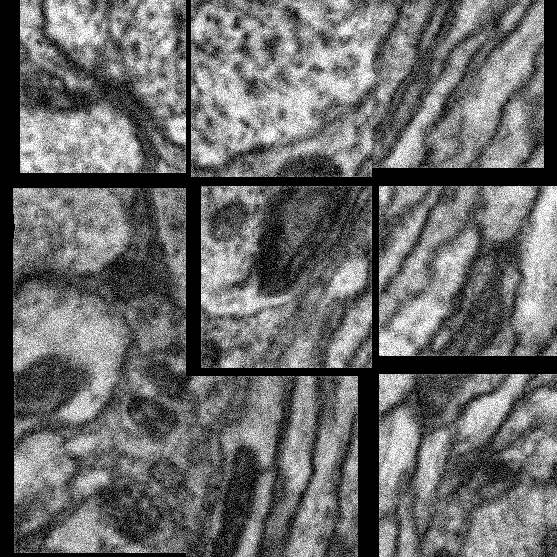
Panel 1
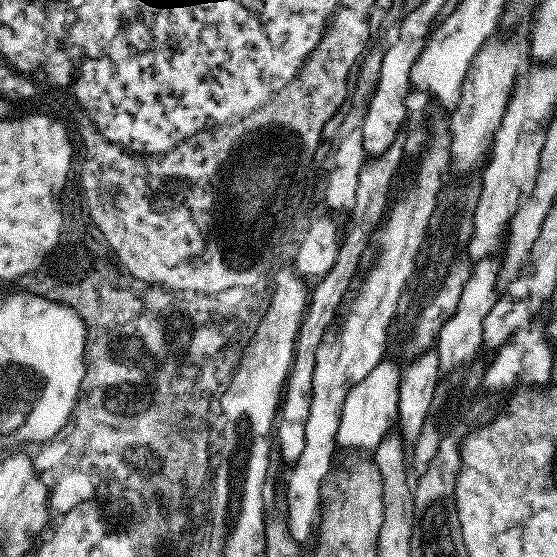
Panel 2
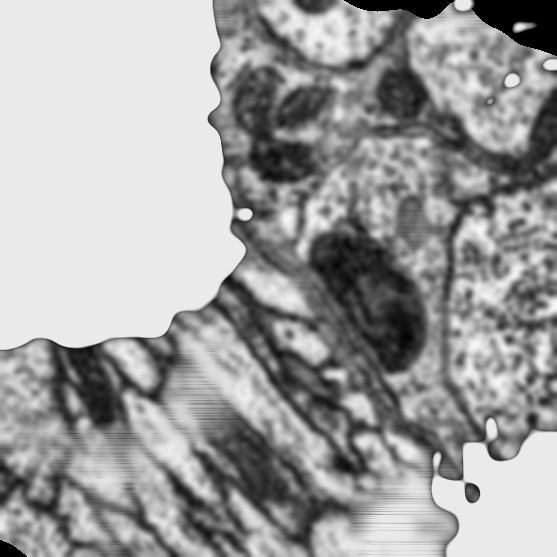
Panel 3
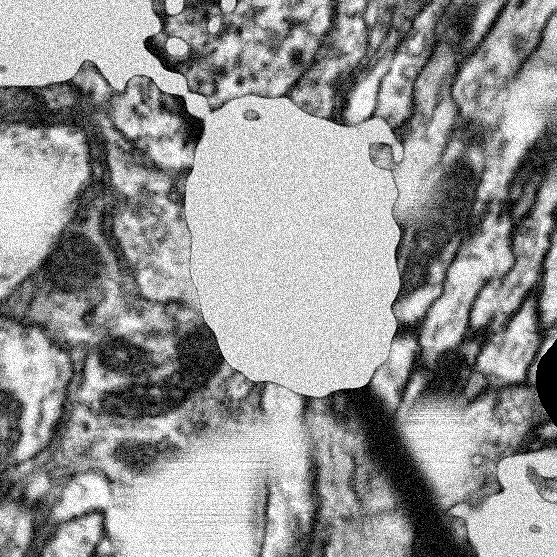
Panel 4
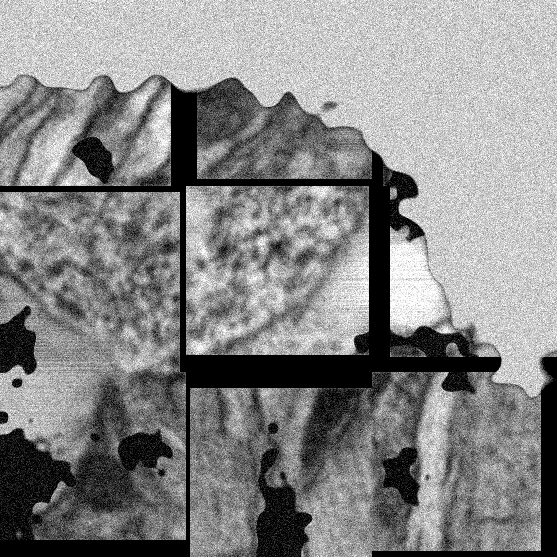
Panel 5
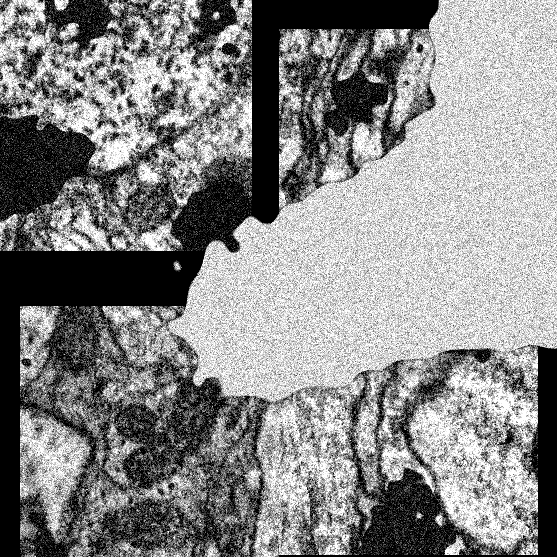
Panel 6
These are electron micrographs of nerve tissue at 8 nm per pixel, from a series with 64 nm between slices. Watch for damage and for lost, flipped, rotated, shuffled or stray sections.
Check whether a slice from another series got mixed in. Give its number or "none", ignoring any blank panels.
none

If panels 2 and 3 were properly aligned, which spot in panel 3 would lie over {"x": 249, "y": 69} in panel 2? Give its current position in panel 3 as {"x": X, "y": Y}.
{"x": 473, "y": 351}

